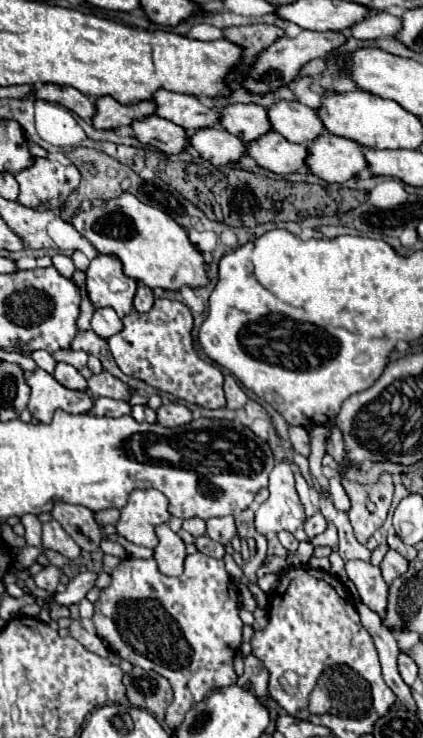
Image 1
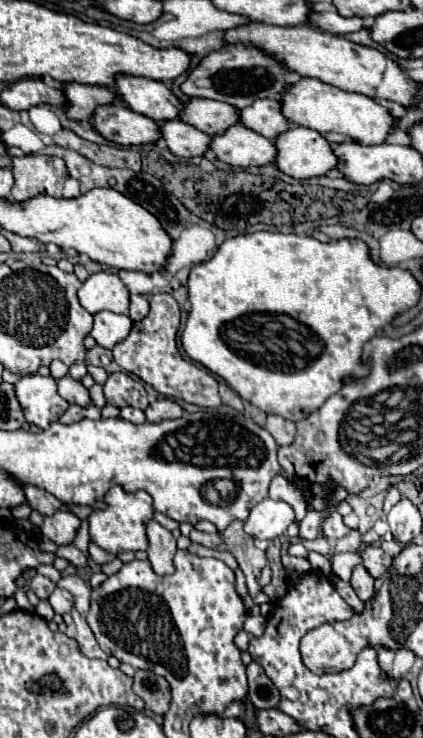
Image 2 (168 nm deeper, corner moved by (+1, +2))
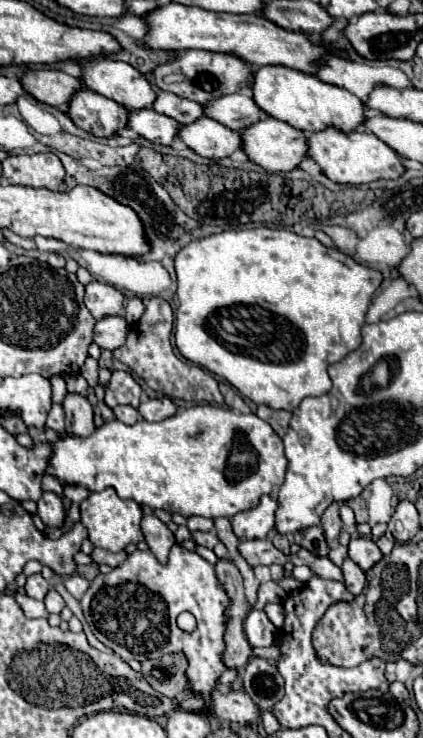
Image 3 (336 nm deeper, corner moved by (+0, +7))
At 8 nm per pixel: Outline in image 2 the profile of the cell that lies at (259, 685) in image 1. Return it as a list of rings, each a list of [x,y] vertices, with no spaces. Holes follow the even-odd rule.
[[[251,662],[247,666],[247,680],[249,680],[247,696],[255,708],[277,708],[279,690],[271,682],[271,678],[267,678],[265,670],[257,662]]]

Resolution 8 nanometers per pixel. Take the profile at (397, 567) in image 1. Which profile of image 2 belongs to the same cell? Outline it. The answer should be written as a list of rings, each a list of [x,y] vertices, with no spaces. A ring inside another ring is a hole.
[[[365,546],[363,550],[361,550],[361,558],[363,558],[363,566],[365,566],[365,570],[373,576],[373,578],[379,578],[379,576],[383,576],[389,568],[391,568],[391,556],[389,554],[385,554],[379,546]]]

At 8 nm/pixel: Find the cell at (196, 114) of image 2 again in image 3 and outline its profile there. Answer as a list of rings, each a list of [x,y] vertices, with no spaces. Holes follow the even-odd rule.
[[[158,91],[154,109],[158,113],[164,113],[164,115],[180,121],[182,125],[194,123],[200,117],[204,117],[204,105],[200,105],[196,101],[188,101],[184,97],[178,97],[174,93],[168,93],[168,91]]]

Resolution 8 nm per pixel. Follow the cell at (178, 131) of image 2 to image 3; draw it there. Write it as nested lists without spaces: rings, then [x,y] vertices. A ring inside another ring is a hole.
[[[140,109],[140,111],[130,111],[128,127],[152,143],[172,145],[172,141],[178,139],[178,131],[182,125],[176,119],[162,115],[154,109]]]

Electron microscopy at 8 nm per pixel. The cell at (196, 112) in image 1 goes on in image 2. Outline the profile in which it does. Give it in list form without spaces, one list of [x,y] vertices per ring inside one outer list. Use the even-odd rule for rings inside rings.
[[[117,74],[115,94],[133,112],[139,112],[155,122],[179,118],[179,110],[183,106],[183,102],[173,96],[169,86],[143,76]]]

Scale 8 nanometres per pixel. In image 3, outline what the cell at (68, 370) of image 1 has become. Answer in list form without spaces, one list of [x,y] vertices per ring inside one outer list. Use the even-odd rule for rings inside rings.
[[[66,393],[62,405],[66,411],[66,433],[88,433],[88,429],[92,429],[94,407],[86,395]]]

